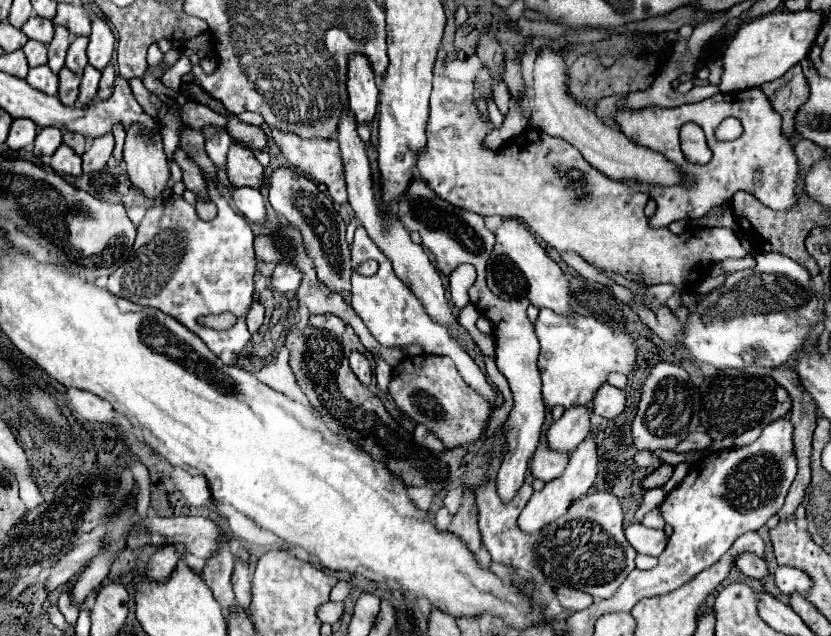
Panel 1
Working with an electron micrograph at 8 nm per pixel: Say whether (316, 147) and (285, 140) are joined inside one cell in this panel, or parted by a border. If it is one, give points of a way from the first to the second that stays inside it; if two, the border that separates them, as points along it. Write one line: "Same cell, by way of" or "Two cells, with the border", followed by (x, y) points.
Same cell, by way of (298, 157)

